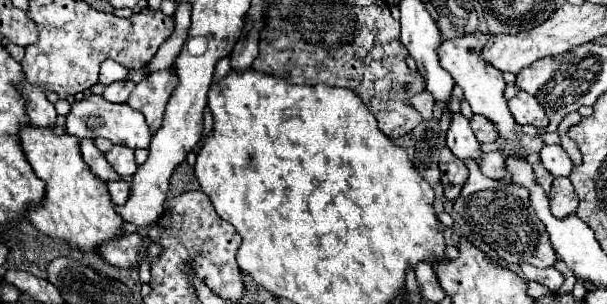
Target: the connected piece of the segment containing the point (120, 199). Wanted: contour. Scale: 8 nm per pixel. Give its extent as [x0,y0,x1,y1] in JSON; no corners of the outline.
[106,180,130,206]

